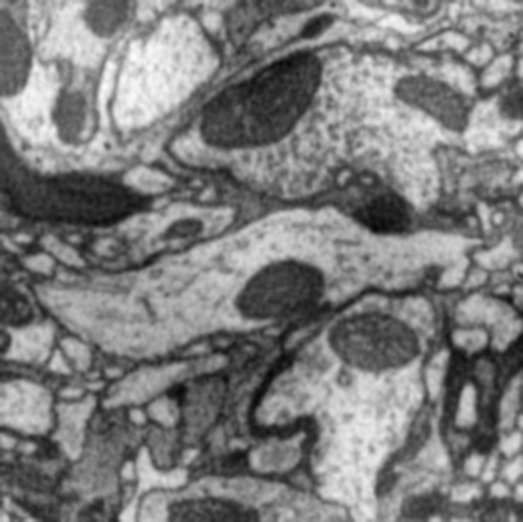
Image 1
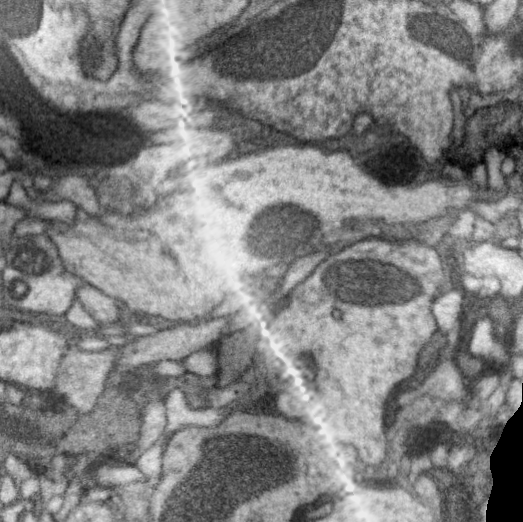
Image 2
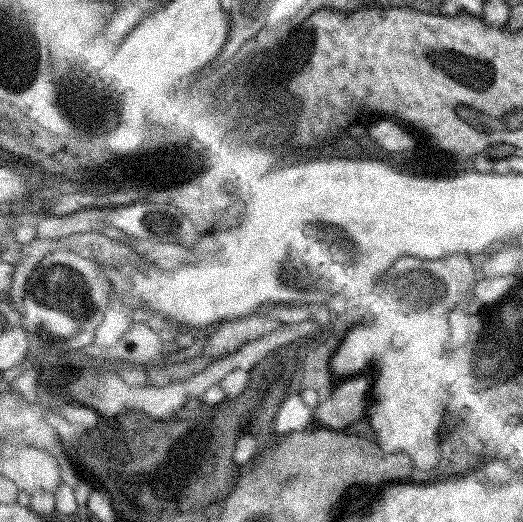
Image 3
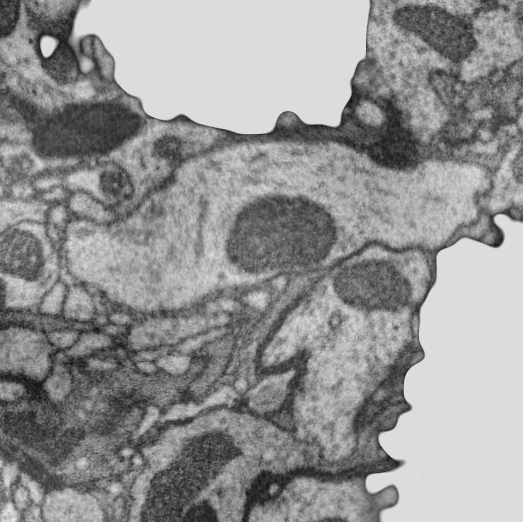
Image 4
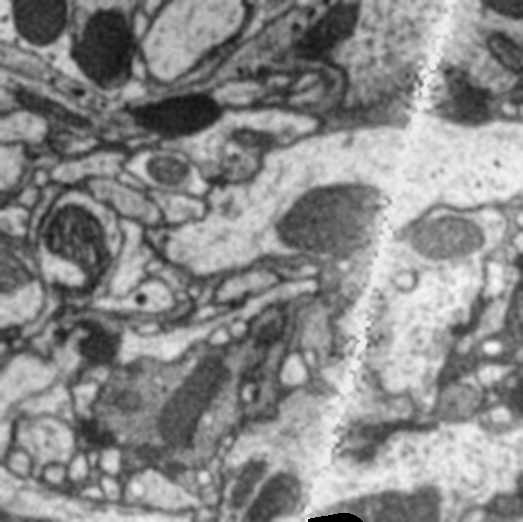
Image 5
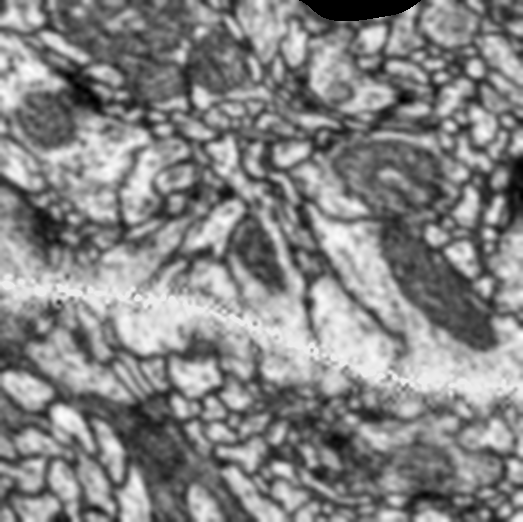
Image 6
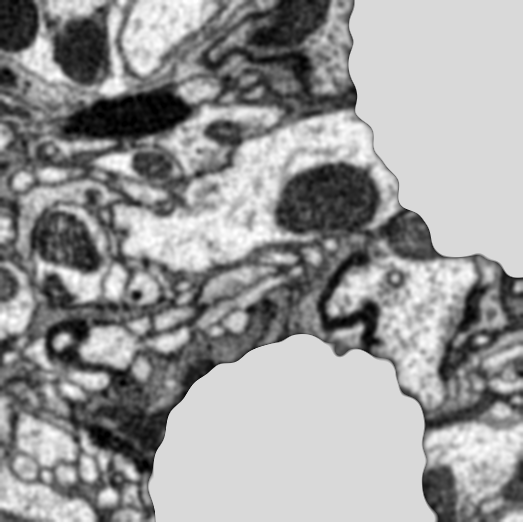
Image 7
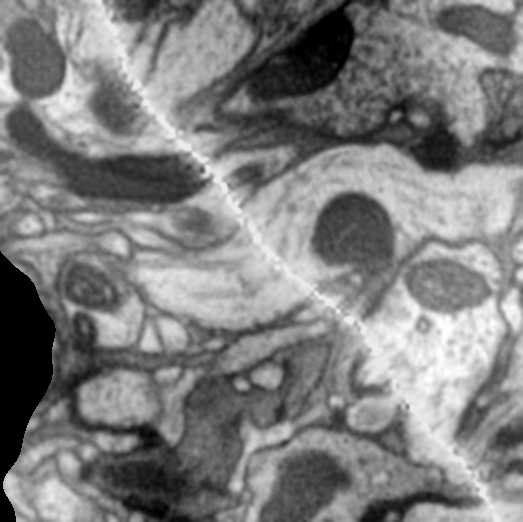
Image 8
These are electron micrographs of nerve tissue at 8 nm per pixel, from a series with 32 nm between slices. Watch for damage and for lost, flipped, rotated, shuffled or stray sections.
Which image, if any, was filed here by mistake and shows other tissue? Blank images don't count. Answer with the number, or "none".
6

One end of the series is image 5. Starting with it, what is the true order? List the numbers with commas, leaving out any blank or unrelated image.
5, 3, 7, 4, 8, 1, 2

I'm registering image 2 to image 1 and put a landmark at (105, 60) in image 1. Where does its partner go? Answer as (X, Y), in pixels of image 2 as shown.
(126, 13)

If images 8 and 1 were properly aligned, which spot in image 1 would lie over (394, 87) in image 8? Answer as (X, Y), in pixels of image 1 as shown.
(346, 144)

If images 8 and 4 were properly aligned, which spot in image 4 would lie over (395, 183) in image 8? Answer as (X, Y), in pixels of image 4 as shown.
(345, 186)

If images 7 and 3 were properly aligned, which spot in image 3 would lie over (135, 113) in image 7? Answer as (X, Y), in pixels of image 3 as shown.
(149, 167)

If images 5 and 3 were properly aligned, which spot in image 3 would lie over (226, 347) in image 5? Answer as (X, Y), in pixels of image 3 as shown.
(221, 405)

